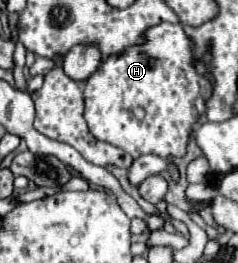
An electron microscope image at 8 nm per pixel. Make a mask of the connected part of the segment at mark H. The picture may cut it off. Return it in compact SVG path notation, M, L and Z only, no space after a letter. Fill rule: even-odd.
M160 22L148 28L144 34L146 42L128 46L116 58L100 62L96 72L84 82L84 118L90 132L104 142L110 142L126 150L132 158L142 154L156 154L160 158L182 158L190 140L192 126L206 112L206 102L212 96L212 82L208 76L200 76L194 70L192 42L184 34L180 24Z

